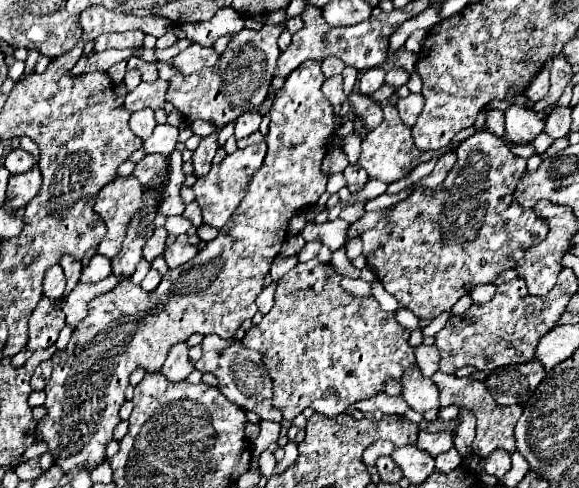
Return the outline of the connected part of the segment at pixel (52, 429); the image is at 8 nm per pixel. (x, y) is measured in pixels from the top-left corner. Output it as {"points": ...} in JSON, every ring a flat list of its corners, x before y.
{"points":[[317,60,303,62,297,70,293,70,293,72,285,78,285,84,283,84,283,88,275,94,275,100,273,100,273,106,271,106,271,112,269,112,271,124,269,124,269,134,267,134,267,156,265,156,265,162,263,162,263,166,255,172,255,176,251,178,251,184,249,184,249,190,247,190,245,198,241,200,239,208,233,212,233,216,229,218,229,222,219,230,217,238,211,240,203,250,199,250,199,256,195,256,195,260,191,260,191,264,183,264,183,268,169,270,169,272,161,278,159,286,157,286,155,290,151,290,151,292,145,292,141,286,137,286,137,284,133,284,131,280,125,278,125,280,121,280,111,292,93,298,93,300,89,302,89,314,87,314,87,316,79,322,79,326,73,330,67,348,53,354,53,358,51,358,51,362,53,362,53,372,51,372,49,384,45,386,47,398,45,398,45,404,43,404,43,406,47,408,47,416,43,416,43,418,37,422,35,440,41,438,41,440,47,444,47,448,49,448,49,452,51,452,51,456,53,456,53,464,59,464,59,468,61,468,63,472,71,472,71,470,75,470,75,466,77,466,77,468,85,468,85,470,93,470,95,466,99,466,99,464,105,460,105,446,107,446,107,442,113,438,113,428,121,422,121,418,119,418,119,408,121,408,121,404,123,404,123,400,125,400,125,388,129,386,129,376,131,376,133,370,143,368,145,372,155,372,155,370,159,370,159,368,163,366,163,362,165,362,165,358,167,358,167,352,169,352,171,346,175,346,179,340,187,340,187,338,189,338,191,334,195,334,195,332,199,332,199,334,203,334,203,336,205,336,205,334,217,334,217,336,221,336,221,338,231,338,231,336,237,332,237,328,243,324,243,320,255,316,255,312,257,312,255,298,257,298,257,294,263,290,263,280,265,280,265,276,267,276,267,272,269,272,269,266,271,266,273,258,275,258,275,256,279,254,279,250,281,250,283,238,285,238,285,234,287,234,287,220,291,218,291,214,293,214,297,208,309,208,309,206,313,206,313,204,319,200,319,196,325,192,325,186,327,186,327,174,323,174,319,166,321,166,321,160,323,160,323,156,325,156,323,144,333,136,333,130,335,130,335,124,333,124,335,116,333,116,331,104,327,102,327,98,325,98,323,92,321,92,323,80,325,80,325,76,323,76,323,72,321,72,321,62,317,62]]}

